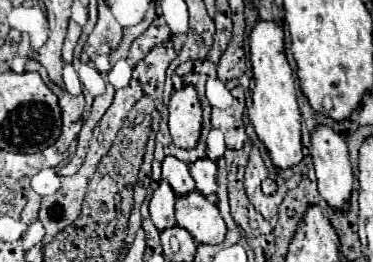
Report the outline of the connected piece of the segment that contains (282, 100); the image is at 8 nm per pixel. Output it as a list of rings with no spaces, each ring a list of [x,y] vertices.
[[[259,20],[249,36],[249,46],[251,46],[251,64],[255,72],[253,104],[247,112],[249,122],[255,128],[259,140],[265,144],[273,166],[287,170],[303,160],[303,152],[301,152],[301,114],[295,96],[293,70],[285,58],[283,30],[275,22]]]

